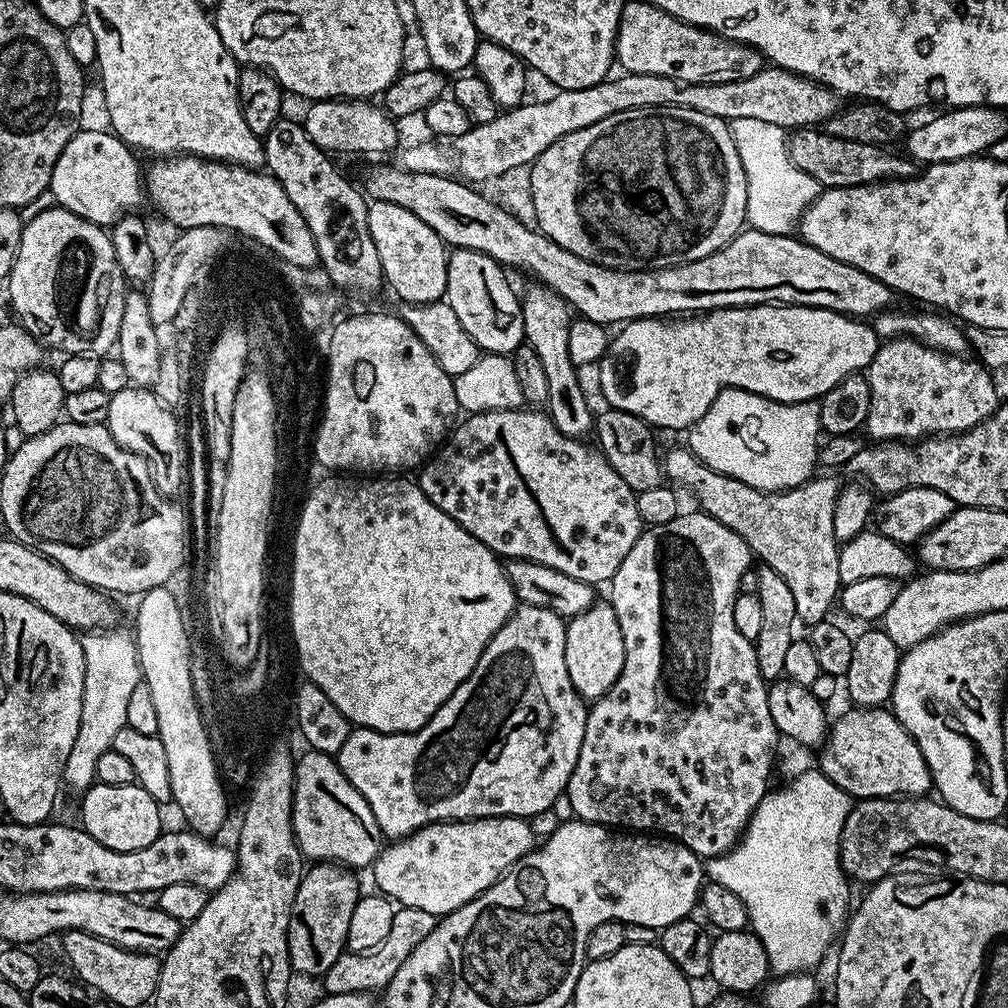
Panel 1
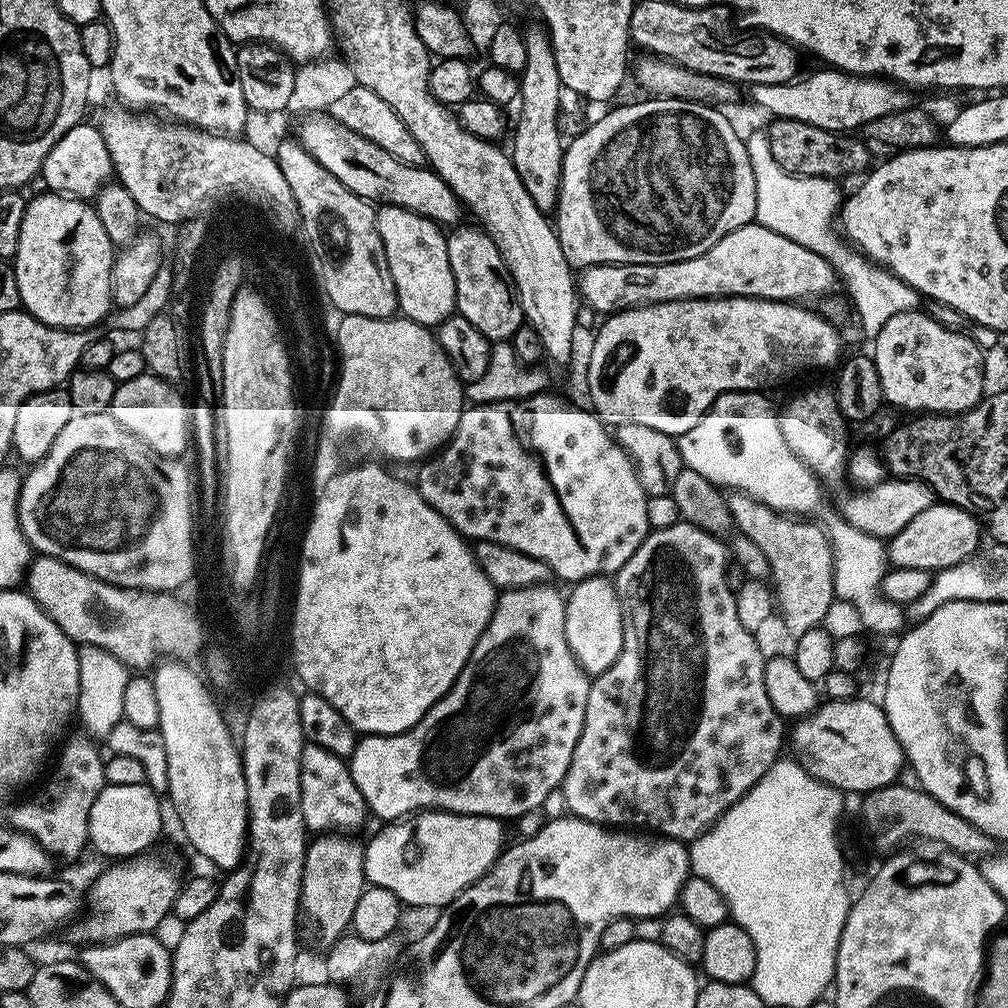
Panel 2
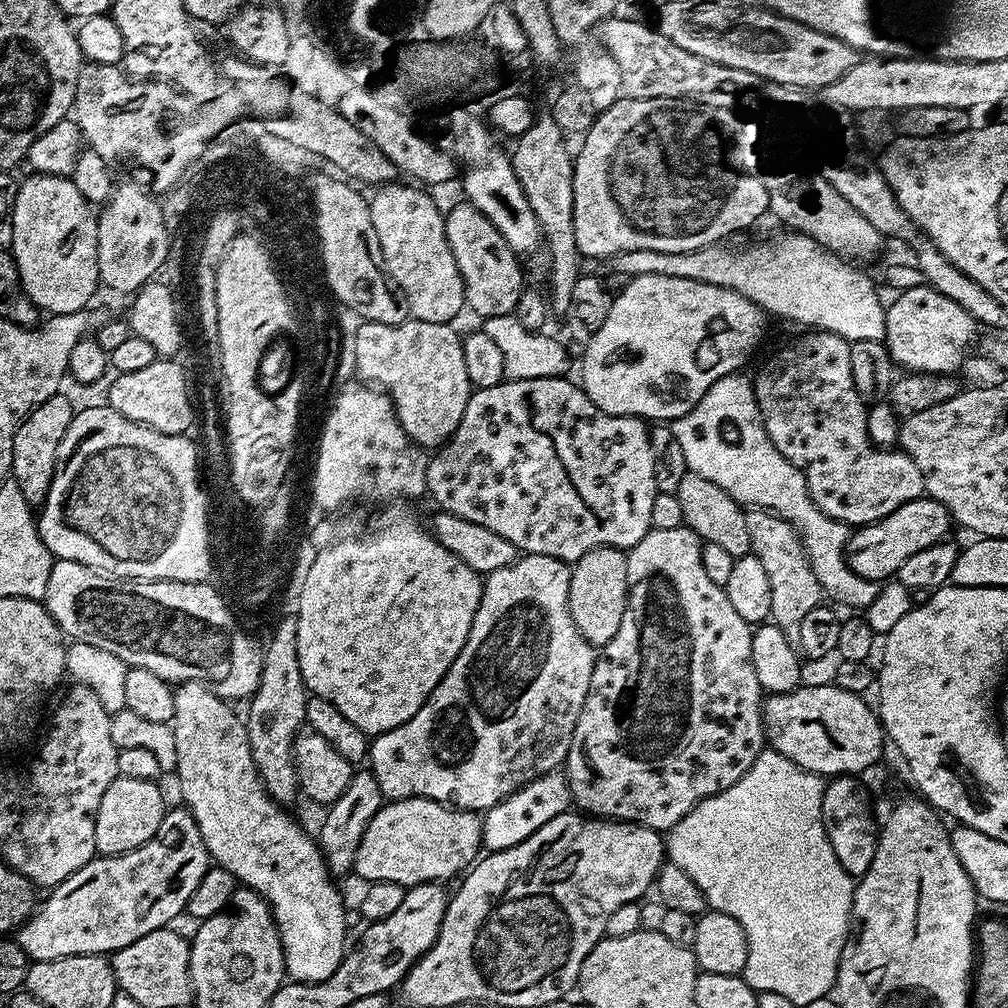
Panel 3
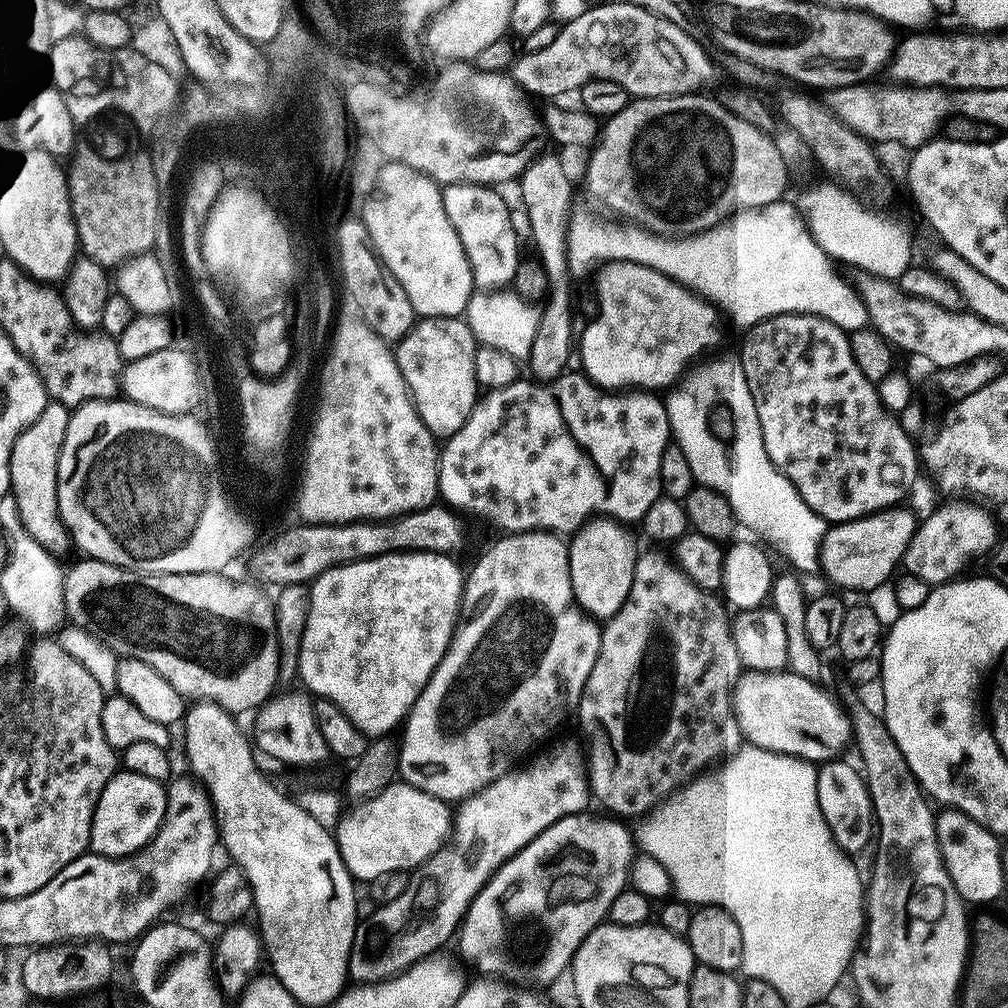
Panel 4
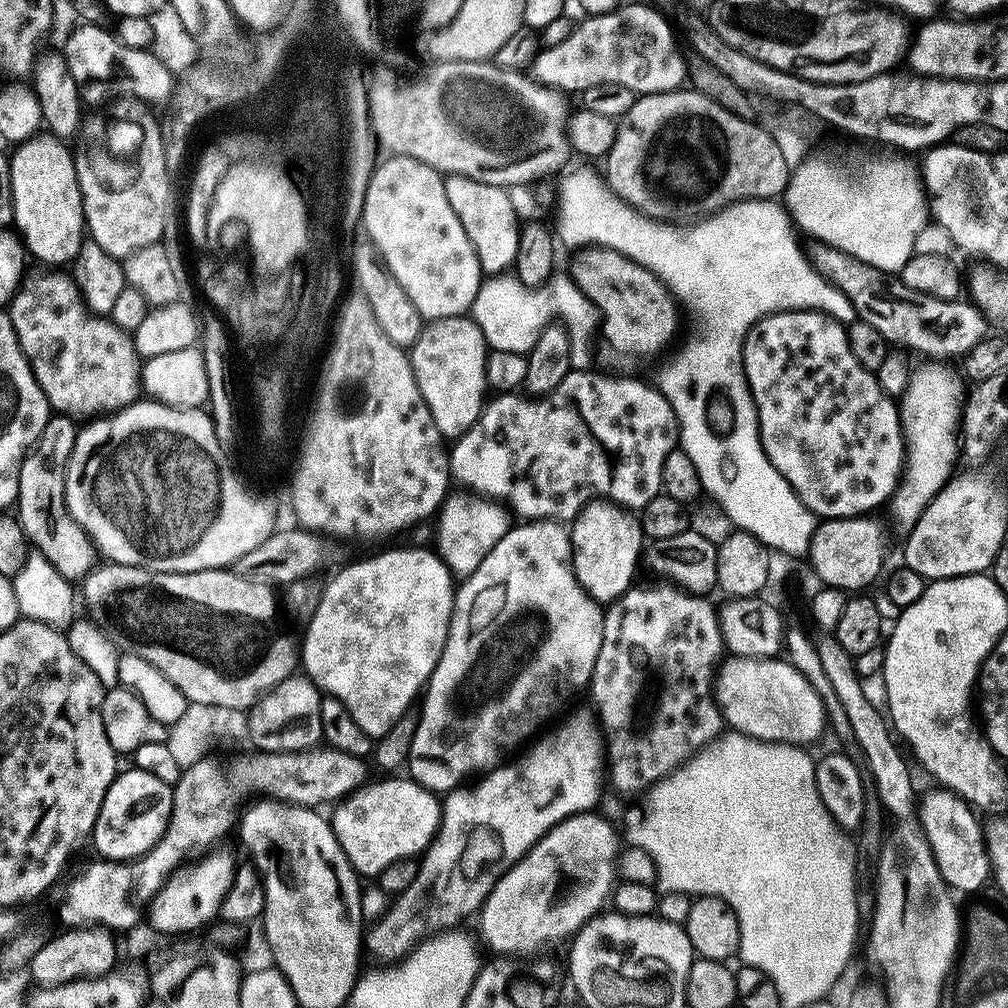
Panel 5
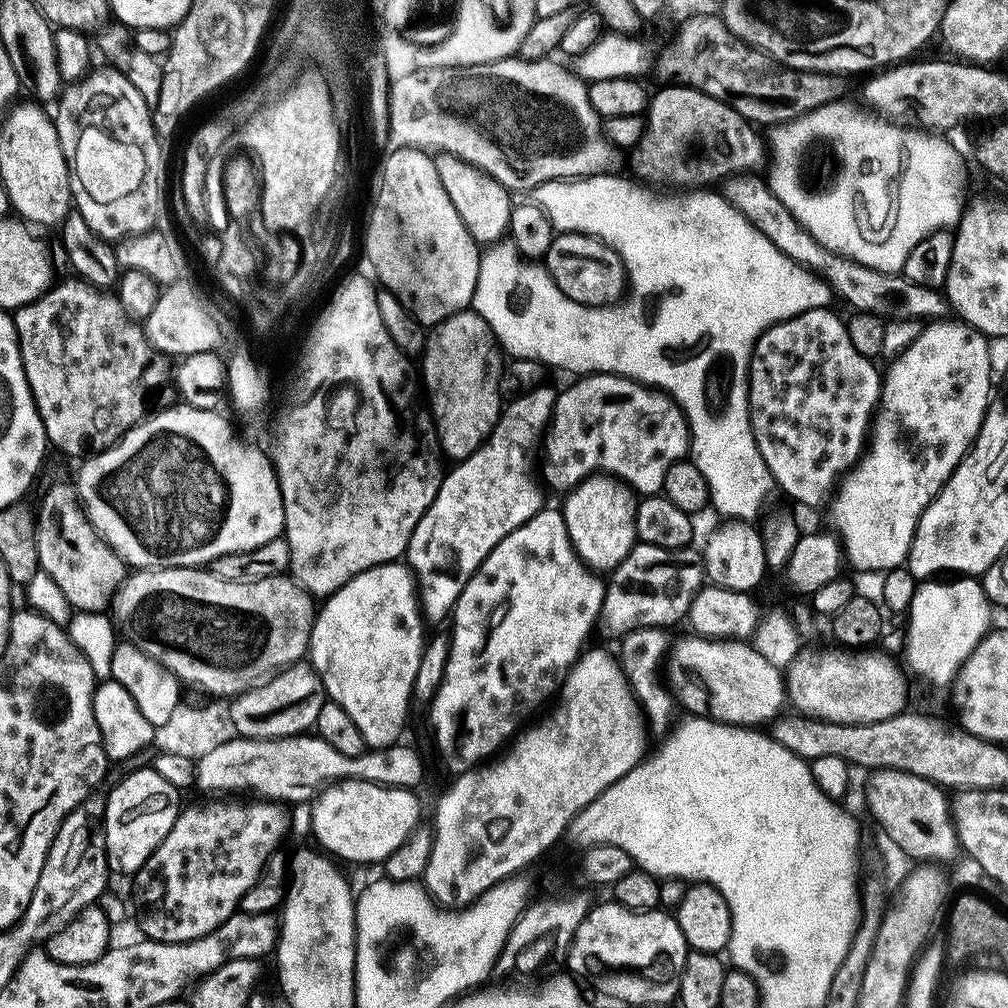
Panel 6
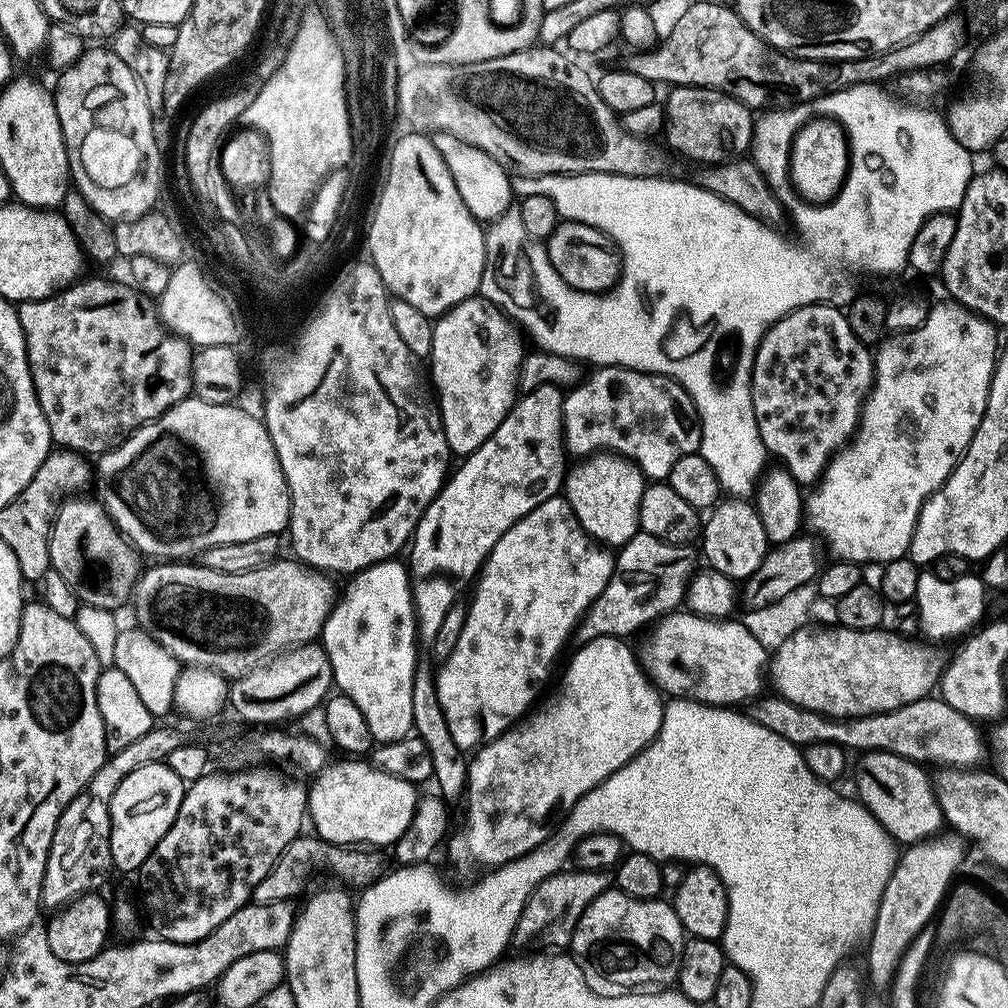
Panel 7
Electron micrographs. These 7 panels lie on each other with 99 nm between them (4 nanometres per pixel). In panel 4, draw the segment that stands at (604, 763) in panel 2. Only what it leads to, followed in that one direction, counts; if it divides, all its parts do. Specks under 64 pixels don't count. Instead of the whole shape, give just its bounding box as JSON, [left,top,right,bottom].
[578,551,742,818]

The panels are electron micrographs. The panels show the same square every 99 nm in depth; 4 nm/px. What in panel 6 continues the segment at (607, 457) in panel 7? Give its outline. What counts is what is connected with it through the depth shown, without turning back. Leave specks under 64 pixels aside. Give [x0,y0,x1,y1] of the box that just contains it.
[562,474,637,570]

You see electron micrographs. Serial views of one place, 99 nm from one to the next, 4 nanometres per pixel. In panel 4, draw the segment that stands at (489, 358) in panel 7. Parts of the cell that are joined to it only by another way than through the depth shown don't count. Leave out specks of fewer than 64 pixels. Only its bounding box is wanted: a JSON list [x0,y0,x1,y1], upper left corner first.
[395,316,478,438]

